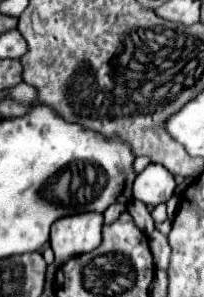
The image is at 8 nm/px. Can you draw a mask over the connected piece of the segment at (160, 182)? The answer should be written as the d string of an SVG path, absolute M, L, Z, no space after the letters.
M149 164L133 184L133 196L145 204L157 206L167 202L175 192L175 180L167 168L159 164Z

